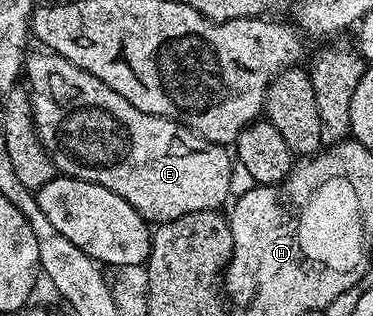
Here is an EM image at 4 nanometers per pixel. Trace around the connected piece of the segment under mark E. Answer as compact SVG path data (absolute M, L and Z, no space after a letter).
M56 53L30 54L23 66L23 83L29 92L33 124L43 149L51 157L60 174L103 185L111 193L119 193L150 224L175 221L187 213L215 211L231 195L234 160L224 146L199 137L174 119L143 113L131 105L115 89L103 85L99 77L79 69L69 59Z

